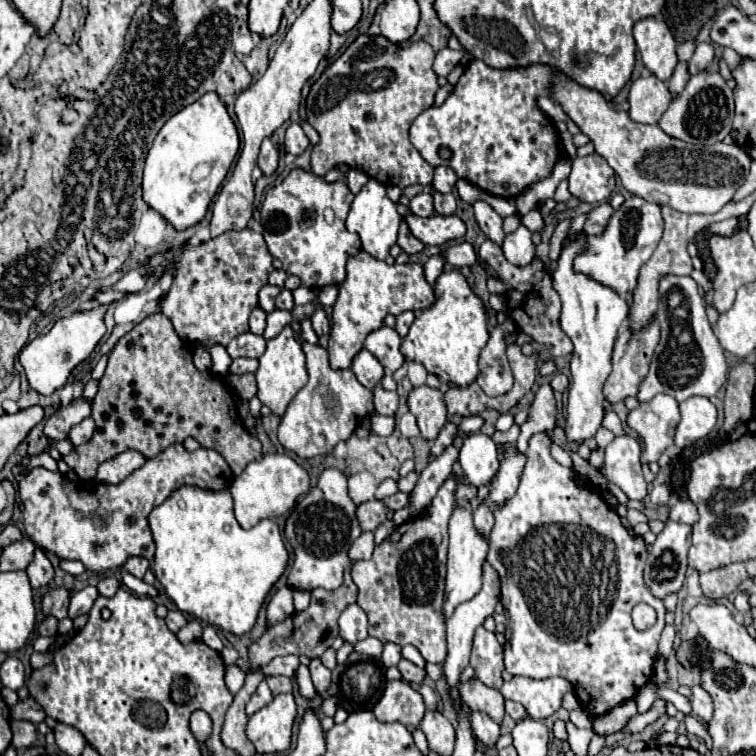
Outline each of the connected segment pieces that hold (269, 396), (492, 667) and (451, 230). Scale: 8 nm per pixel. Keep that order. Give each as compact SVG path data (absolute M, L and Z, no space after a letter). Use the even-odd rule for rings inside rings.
M286 326L276 338L268 342L266 352L260 356L260 366L256 370L258 380L258 398L264 406L272 410L276 416L284 416L288 402L298 394L298 390L306 384L306 370L304 370L304 354L300 348L300 342L294 338L294 332L290 326Z
M484 626L476 628L470 664L474 668L474 676L490 688L500 688L502 684L502 672L504 672L502 656L504 648L496 640L496 634L488 632Z
M416 214L404 216L404 222L408 224L408 230L422 242L422 244L434 244L440 246L452 238L464 236L466 226L458 216L428 216L420 218Z

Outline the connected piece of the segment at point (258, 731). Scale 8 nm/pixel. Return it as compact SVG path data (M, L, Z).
M292 694L274 696L274 700L248 720L246 736L258 754L282 754L290 748L296 704Z

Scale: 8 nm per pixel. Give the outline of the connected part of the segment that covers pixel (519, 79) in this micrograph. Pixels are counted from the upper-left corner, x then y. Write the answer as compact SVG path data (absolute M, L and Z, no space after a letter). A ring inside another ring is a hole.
M472 60L464 74L460 76L458 84L454 86L452 94L446 98L446 102L436 108L424 110L410 128L410 142L420 152L420 156L432 166L448 166L452 168L460 178L468 180L476 188L500 196L500 198L516 198L524 192L524 188L548 178L554 172L554 166L562 158L562 148L558 140L558 130L550 124L550 118L540 110L538 98L546 96L552 98L552 80L554 72L550 66L534 64L524 70L494 70L488 68L482 60ZM448 146L454 154L450 162L444 162L438 156L438 148Z

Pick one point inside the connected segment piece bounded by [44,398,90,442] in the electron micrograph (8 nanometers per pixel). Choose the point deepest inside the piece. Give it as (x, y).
(58, 427)

